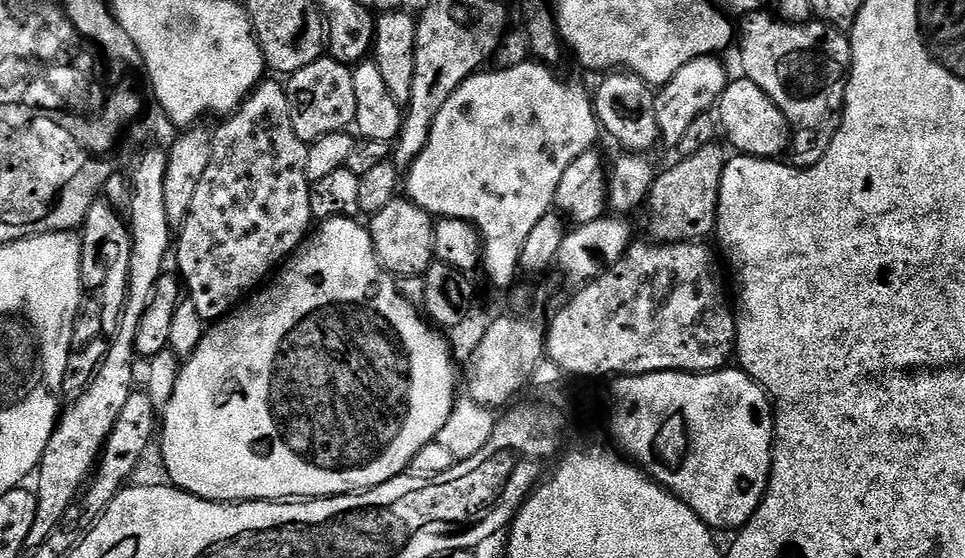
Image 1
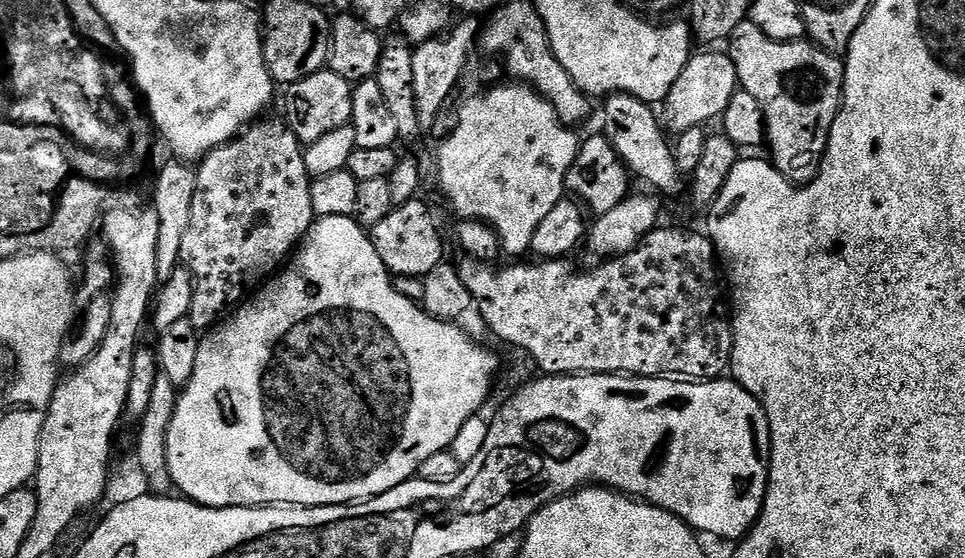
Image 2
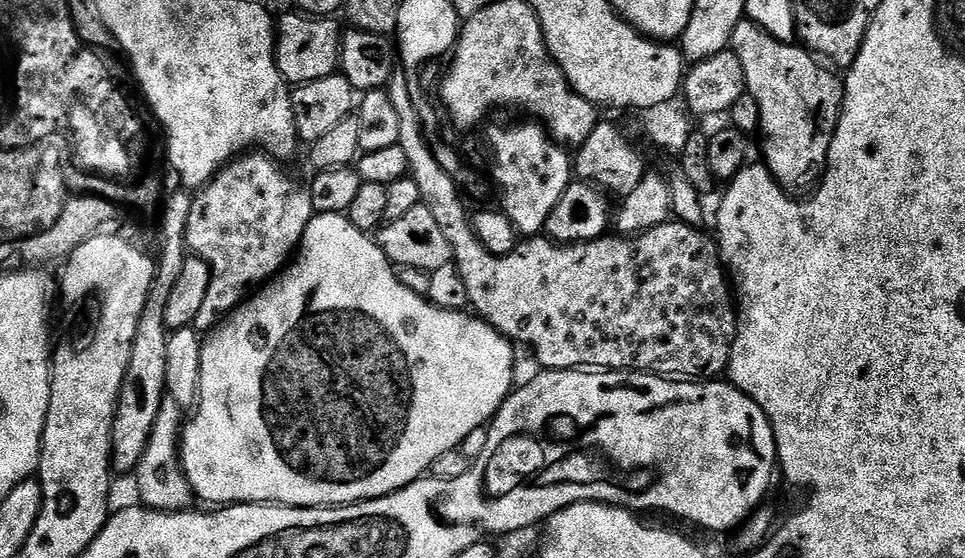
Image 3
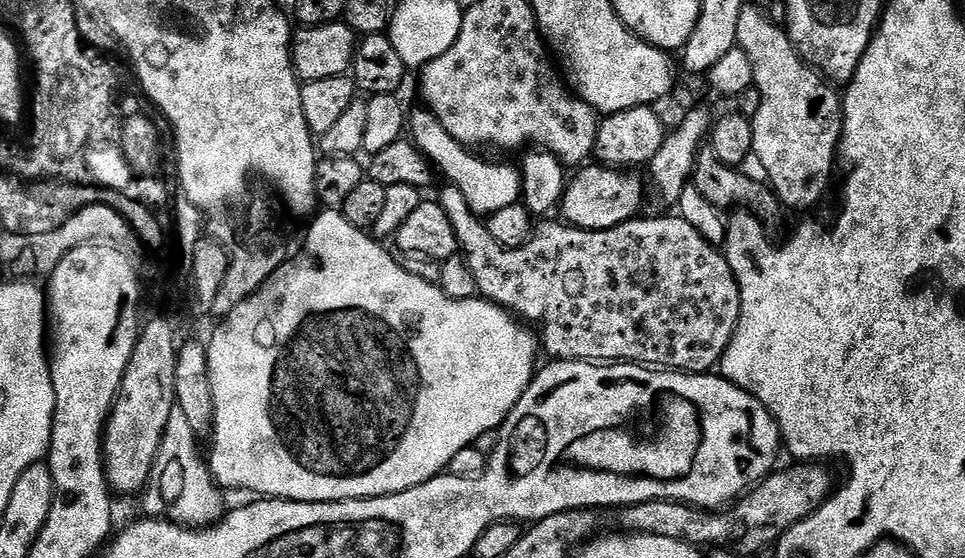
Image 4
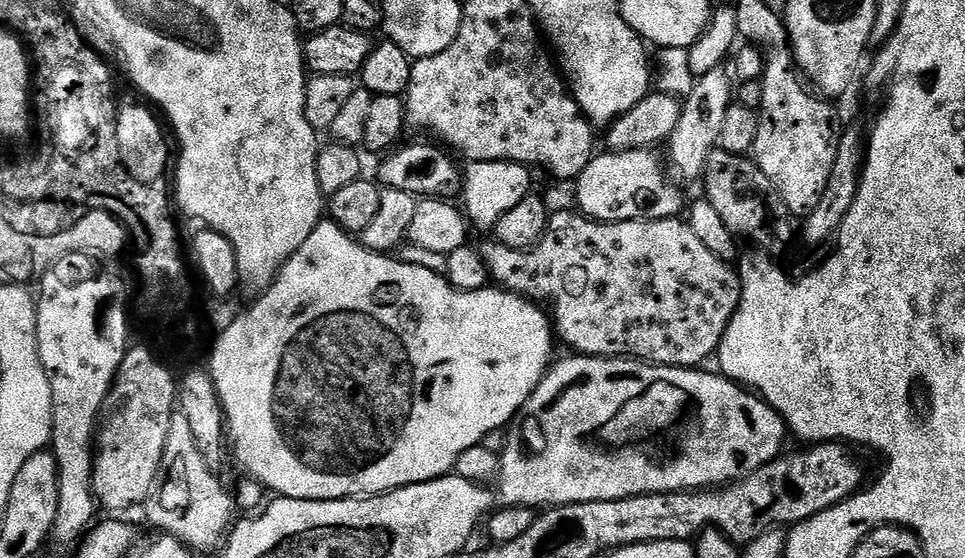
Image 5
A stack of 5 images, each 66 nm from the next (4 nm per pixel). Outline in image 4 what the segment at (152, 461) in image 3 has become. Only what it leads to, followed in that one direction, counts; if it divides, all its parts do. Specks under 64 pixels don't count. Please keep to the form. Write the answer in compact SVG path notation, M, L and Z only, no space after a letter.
M174 406L166 420L158 454L141 495L143 513L149 519L164 519L189 528L211 527L223 519L226 512L223 491L212 479L201 453L199 456L196 440L198 434L191 429L186 414Z

